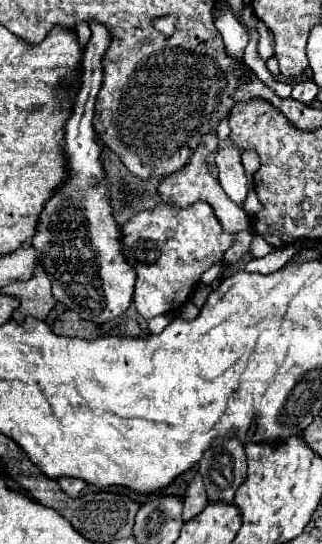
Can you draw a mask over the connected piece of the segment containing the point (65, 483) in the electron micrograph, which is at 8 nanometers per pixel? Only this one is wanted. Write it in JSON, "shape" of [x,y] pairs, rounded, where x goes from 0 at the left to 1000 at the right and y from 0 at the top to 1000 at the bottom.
{"shape":[[[193,875],[193,879],[180,879],[180,886],[186,886],[186,897],[193,897],[205,908],[230,912],[230,915],[267,897],[267,886],[261,886],[261,882],[217,879],[217,875]]]}

